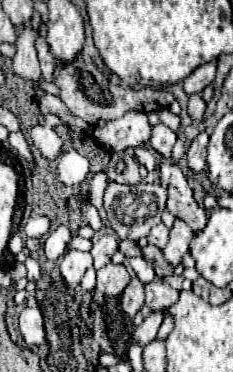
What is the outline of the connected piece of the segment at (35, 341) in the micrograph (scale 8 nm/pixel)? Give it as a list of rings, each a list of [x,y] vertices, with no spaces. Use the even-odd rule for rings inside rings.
[[[37,306],[25,308],[19,314],[19,330],[21,330],[27,346],[45,346],[47,344],[47,336],[45,336],[45,328],[43,328],[43,316],[41,316],[41,310]]]

